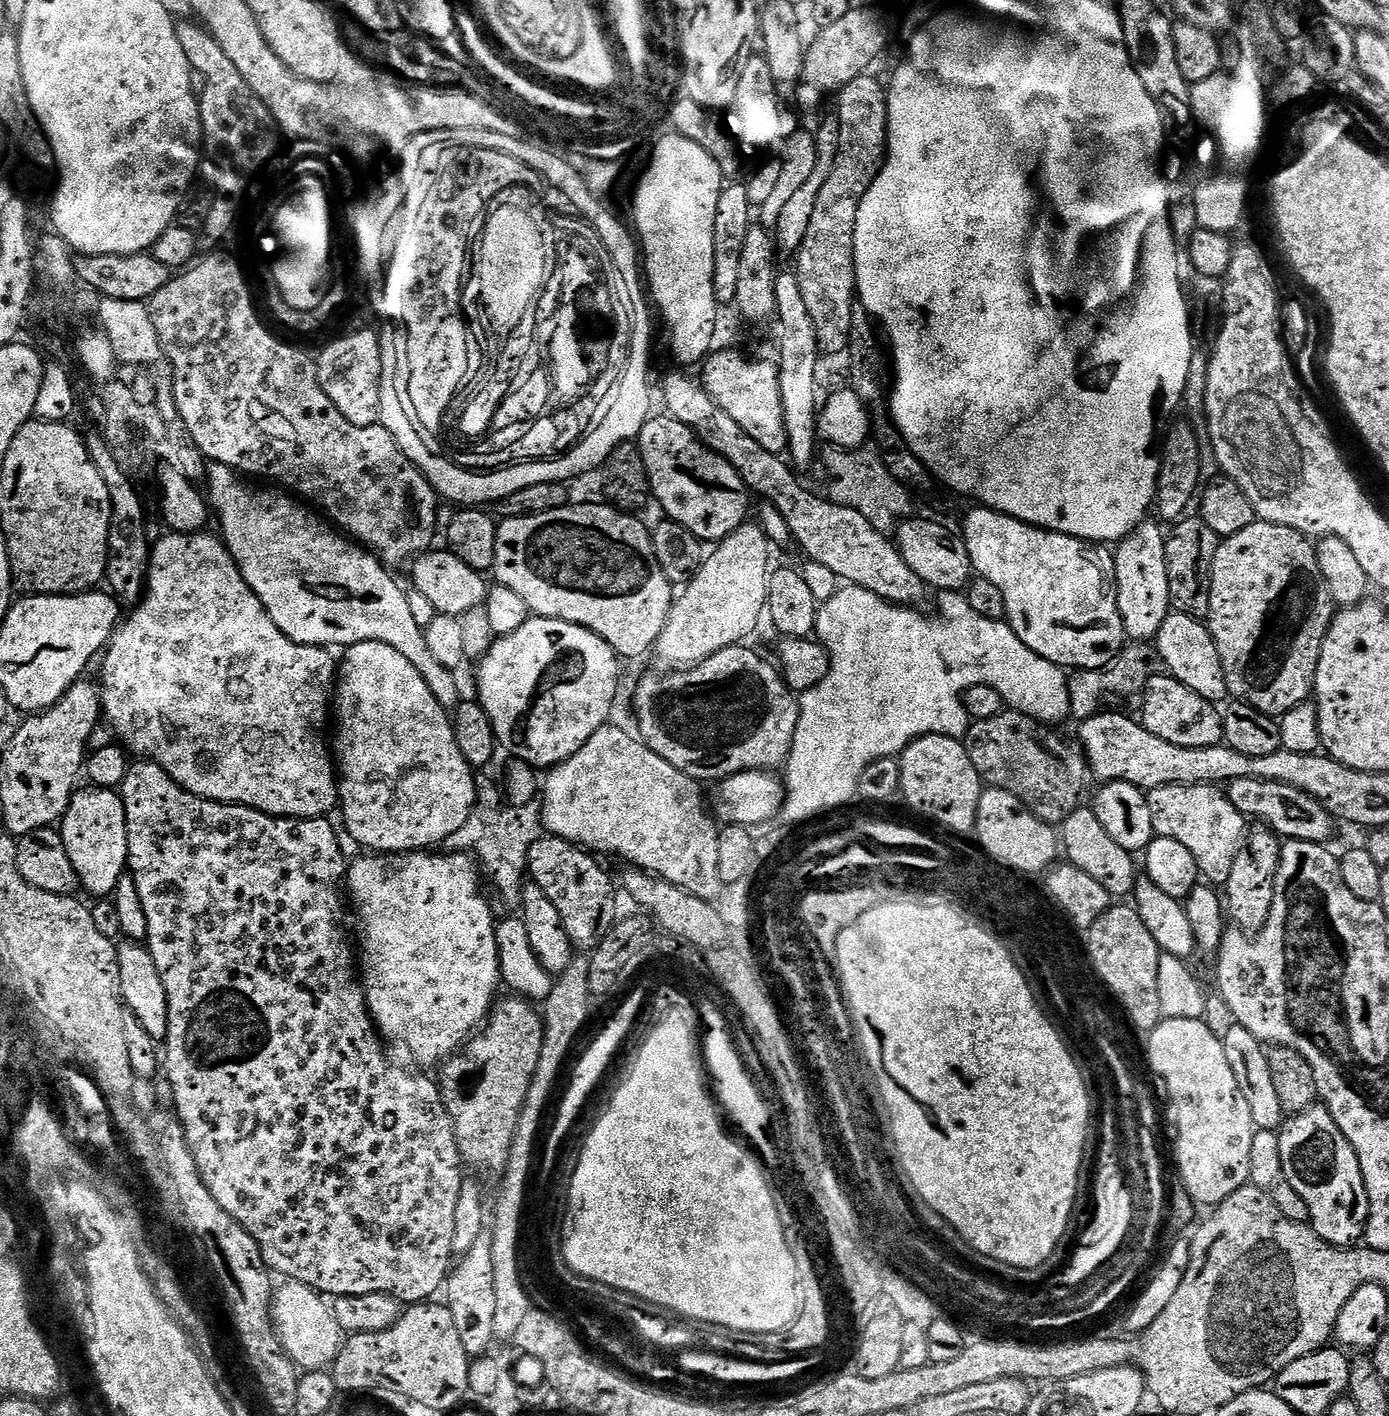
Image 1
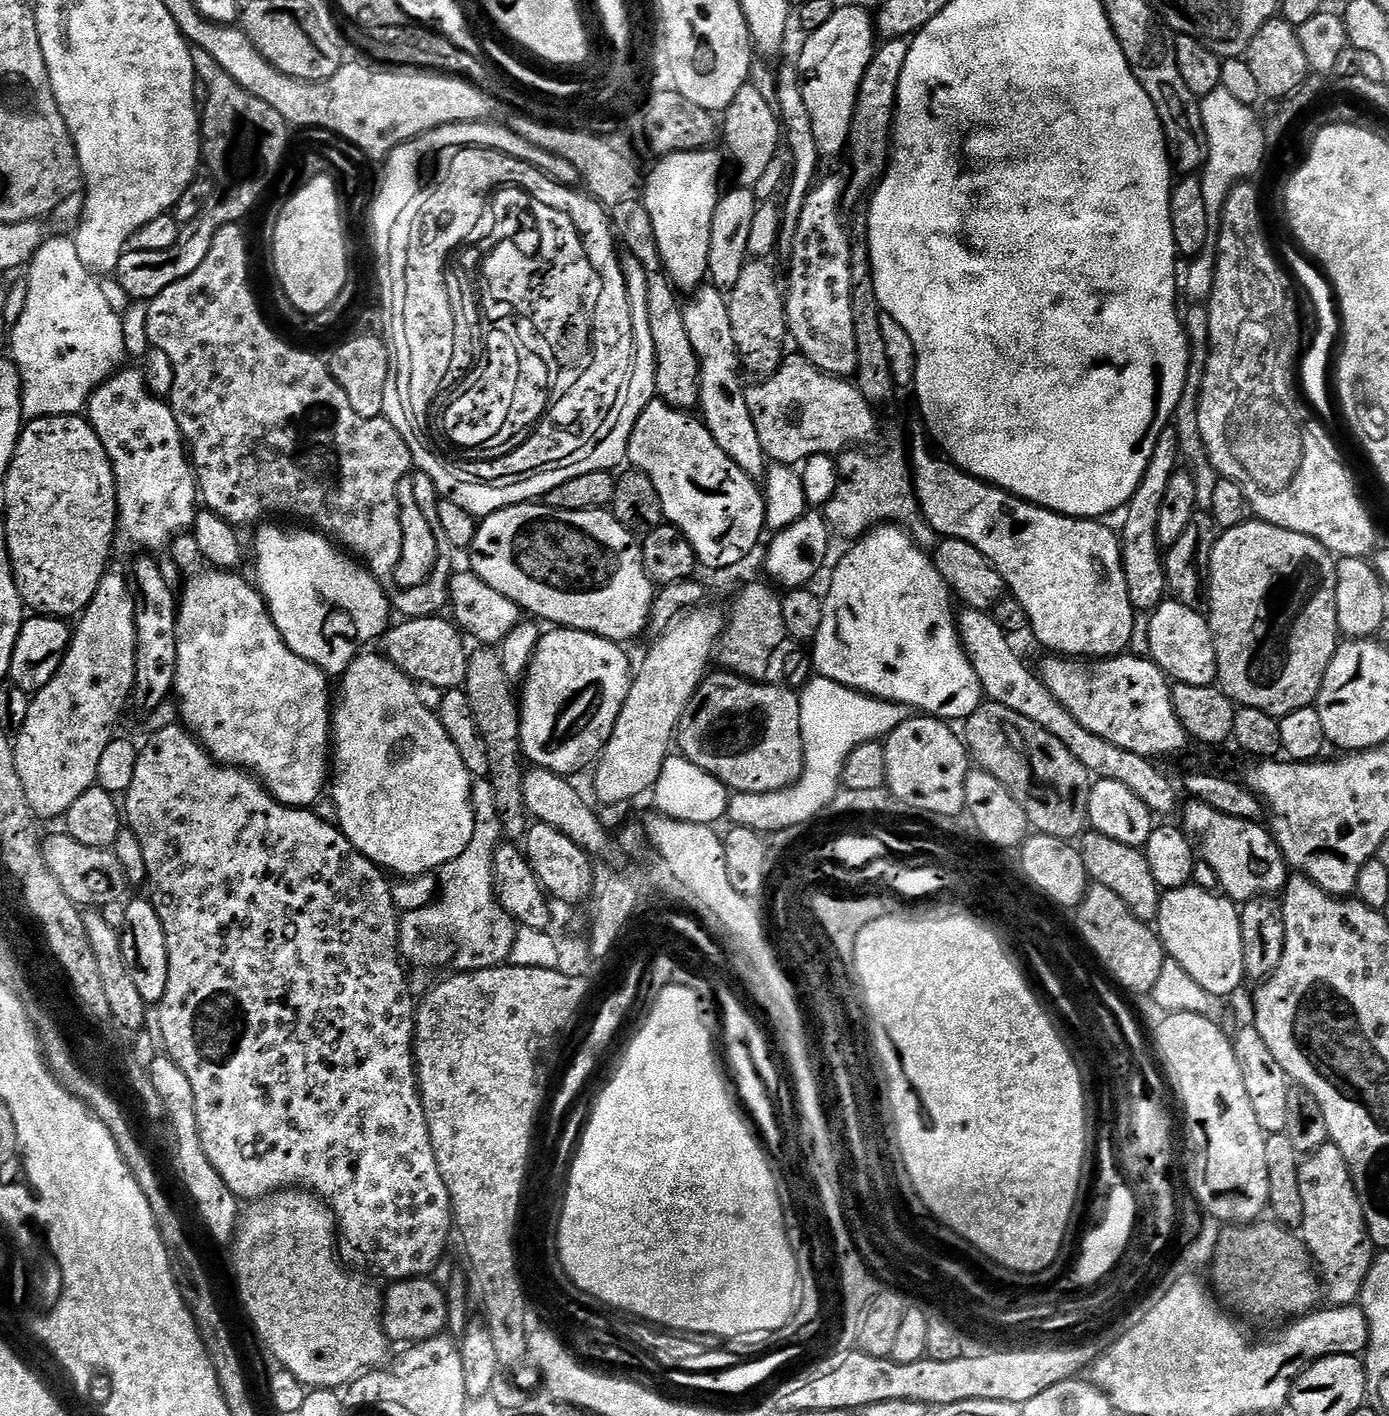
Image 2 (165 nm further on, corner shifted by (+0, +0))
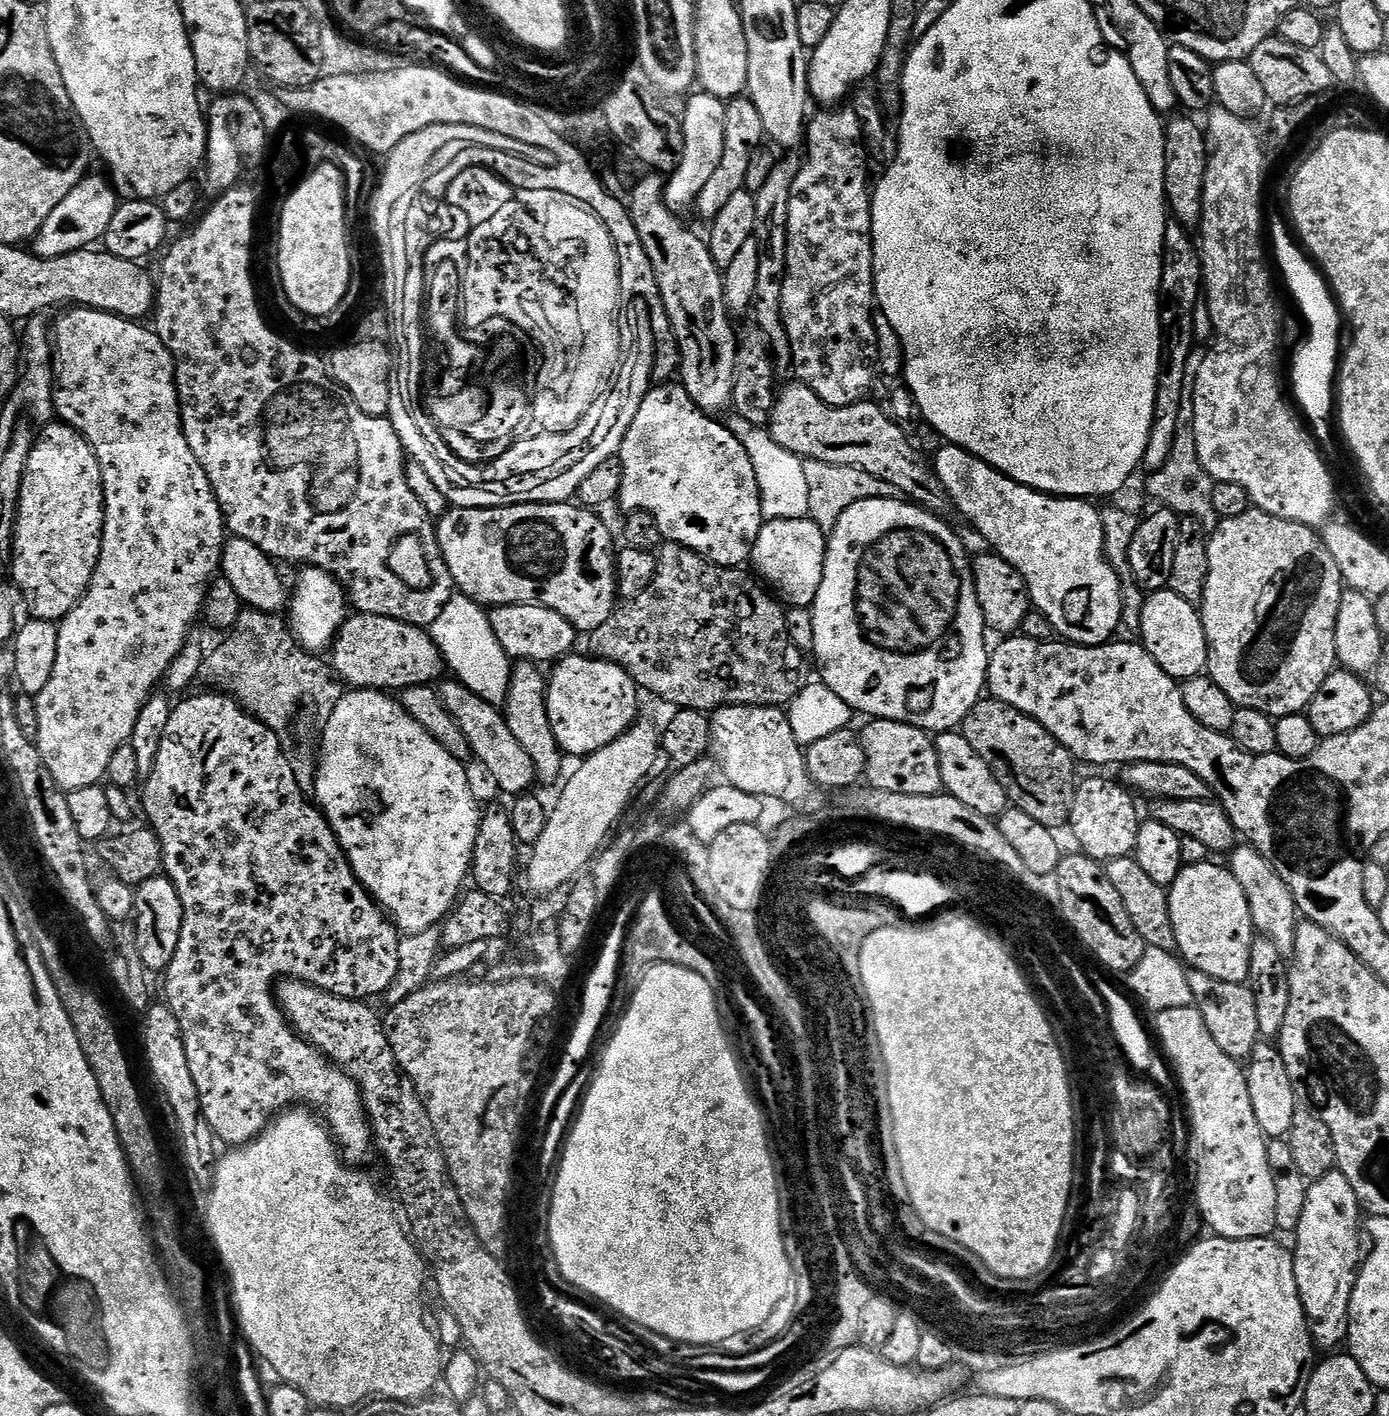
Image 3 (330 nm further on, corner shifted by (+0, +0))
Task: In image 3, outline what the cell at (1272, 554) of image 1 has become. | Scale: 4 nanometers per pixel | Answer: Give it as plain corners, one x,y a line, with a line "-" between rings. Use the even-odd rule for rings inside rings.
1251,507
1246,514
1238,514
1238,518
1220,520
1214,532
1208,538
1208,577
1204,591
1204,603
1199,605
1200,621
1204,624
1204,633
1208,643
1207,675
1213,682
1226,690
1226,698
1230,698
1237,708
1262,710
1262,714
1279,718
1295,712
1304,712
1313,698
1322,690
1326,678
1337,671
1336,658
1336,623
1338,622
1338,606
1342,602
1346,585
1338,570
1338,562
1326,550
1321,533
1315,528
1308,528
1286,518
1278,518
1274,514
1266,514
1258,507

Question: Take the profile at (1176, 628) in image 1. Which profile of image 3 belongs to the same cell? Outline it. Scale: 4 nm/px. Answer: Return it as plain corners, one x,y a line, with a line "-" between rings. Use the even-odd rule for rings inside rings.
1170,590
1151,593
1145,599
1138,636
1154,662
1178,682
1199,676
1208,667
1208,643
1197,605

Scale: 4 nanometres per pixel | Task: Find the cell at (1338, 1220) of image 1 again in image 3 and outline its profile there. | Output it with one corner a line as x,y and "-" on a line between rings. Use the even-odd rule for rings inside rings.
1338,1170
1327,1172
1322,1178
1311,1181
1308,1185
1308,1193
1306,1194
1306,1210
1302,1210
1302,1222
1298,1222
1294,1239
1296,1239
1296,1252
1292,1256
1292,1265
1294,1266
1294,1278
1298,1282
1298,1294
1300,1301
1304,1307
1304,1317
1308,1320
1308,1332
1312,1335
1313,1345
1317,1349
1332,1348
1328,1350
1336,1350
1336,1348
1345,1343
1348,1339
1348,1327
1350,1326
1350,1314
1348,1307
1350,1306
1350,1298
1354,1294
1354,1286
1356,1285
1356,1278
1360,1274
1362,1267
1362,1251
1360,1252
1360,1232
1362,1236
1362,1209
1358,1198
1354,1194
1354,1186
1350,1186
1350,1182
1346,1182
1346,1178

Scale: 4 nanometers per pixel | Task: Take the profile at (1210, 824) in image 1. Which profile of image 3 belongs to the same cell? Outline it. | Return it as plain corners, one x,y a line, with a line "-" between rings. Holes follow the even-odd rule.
1237,846
1232,849
1230,859
1234,878
1238,878
1238,886
1242,886
1242,894
1246,894
1246,902
1250,906
1253,929
1261,937
1274,942
1285,958
1291,957
1296,941
1298,909
1290,886
1282,882
1278,870
1274,870
1272,863
1254,847

